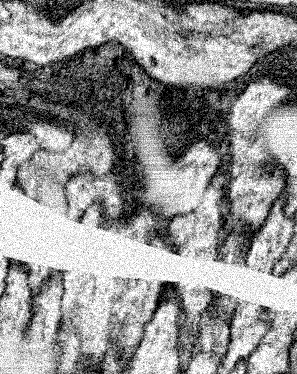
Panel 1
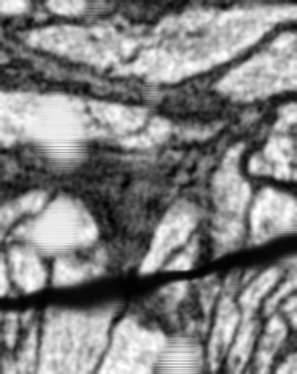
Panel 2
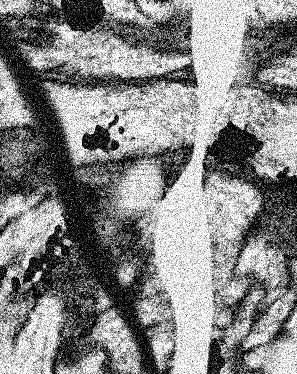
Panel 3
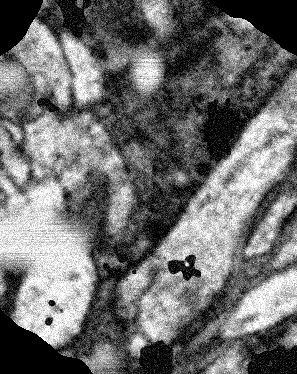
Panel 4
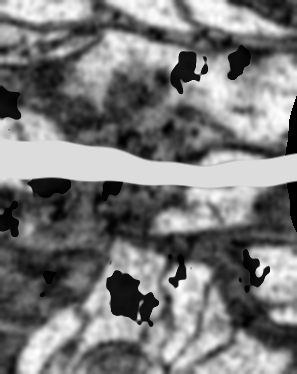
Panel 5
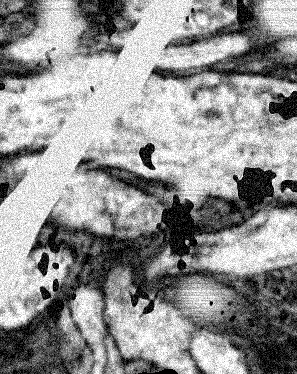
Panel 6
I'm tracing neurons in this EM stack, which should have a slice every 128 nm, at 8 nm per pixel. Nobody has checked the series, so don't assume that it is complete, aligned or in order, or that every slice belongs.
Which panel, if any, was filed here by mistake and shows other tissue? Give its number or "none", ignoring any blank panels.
none

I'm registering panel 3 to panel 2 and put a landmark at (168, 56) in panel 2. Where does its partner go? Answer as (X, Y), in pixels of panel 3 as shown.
(148, 45)

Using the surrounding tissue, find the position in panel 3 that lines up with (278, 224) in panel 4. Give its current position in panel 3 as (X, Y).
(84, 71)

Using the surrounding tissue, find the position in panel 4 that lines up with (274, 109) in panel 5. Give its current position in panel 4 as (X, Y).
(111, 351)

